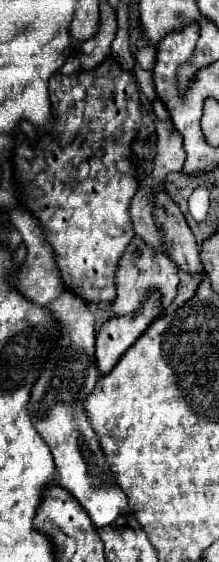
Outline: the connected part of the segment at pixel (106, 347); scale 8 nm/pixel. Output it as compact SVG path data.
M157 295L149 297L149 301L135 315L113 317L103 323L95 339L95 359L101 375L109 373L121 355L141 337L141 333L153 323L157 309Z

